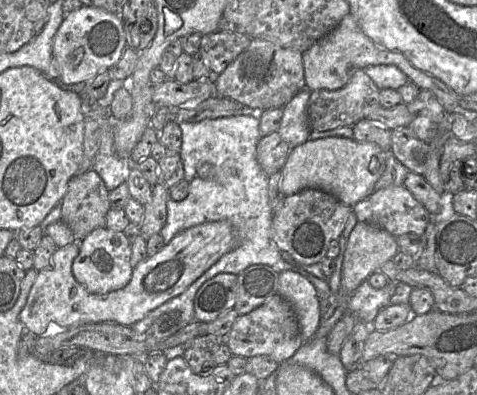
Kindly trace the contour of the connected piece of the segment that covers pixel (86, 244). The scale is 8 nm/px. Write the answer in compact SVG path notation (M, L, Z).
M107 227L97 228L79 243L79 254L72 265L76 280L89 292L106 294L124 288L131 280L134 266L132 265L131 244L123 232Z

